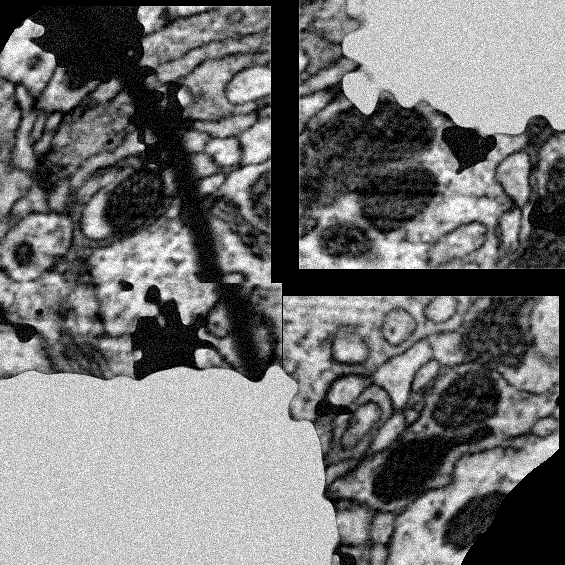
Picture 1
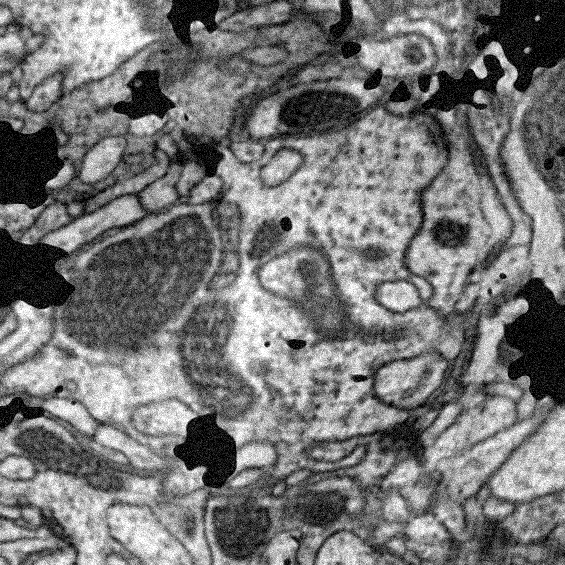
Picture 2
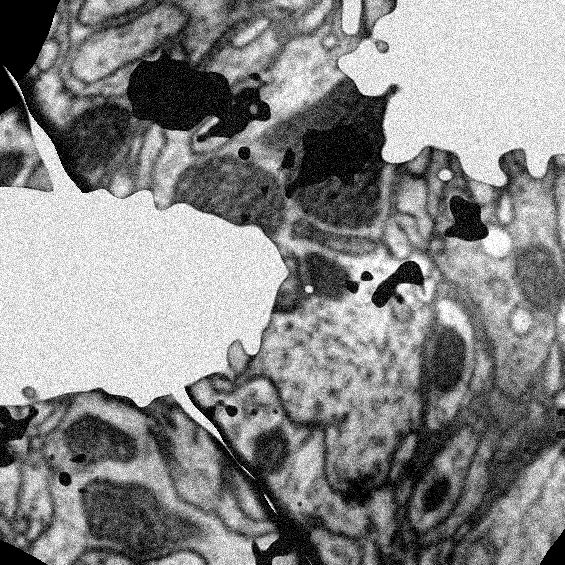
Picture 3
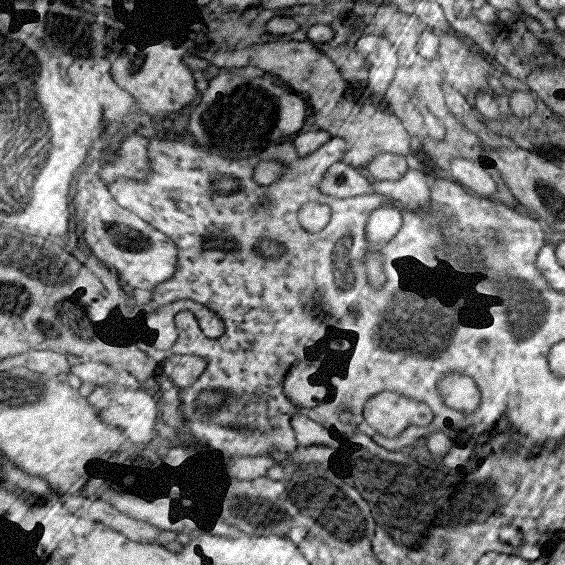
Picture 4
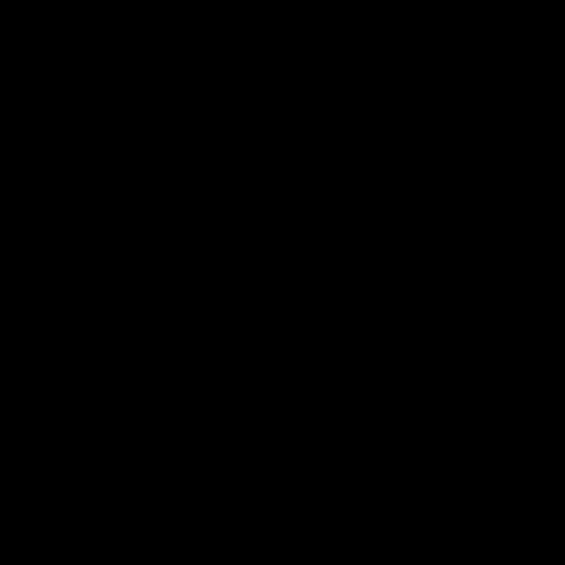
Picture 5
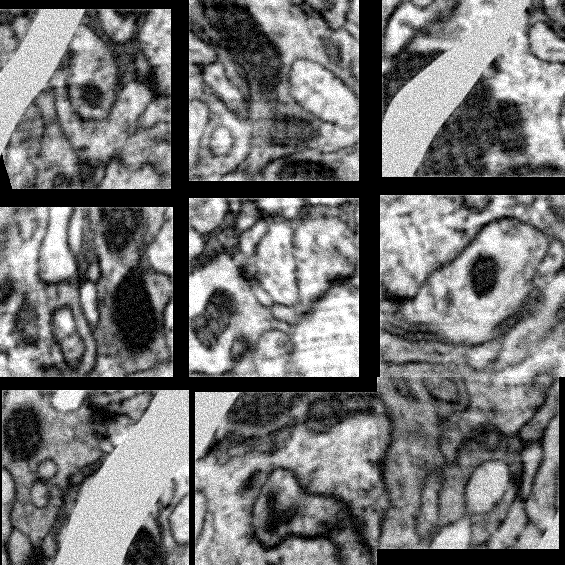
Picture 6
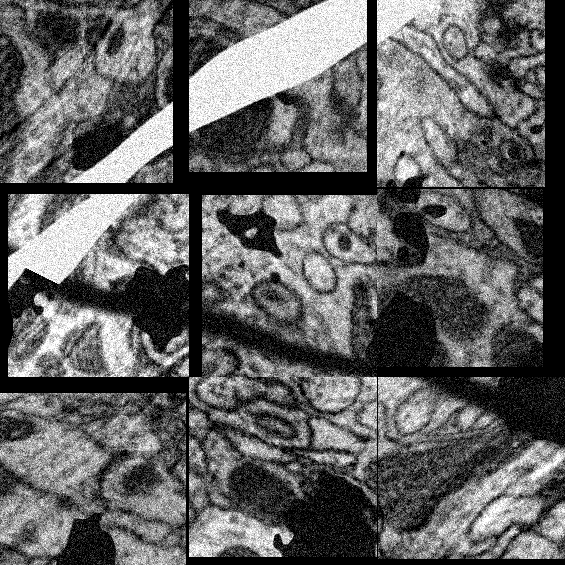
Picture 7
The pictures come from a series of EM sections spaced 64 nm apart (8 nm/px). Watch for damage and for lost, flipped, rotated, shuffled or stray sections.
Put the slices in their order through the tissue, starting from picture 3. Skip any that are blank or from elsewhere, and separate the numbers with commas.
3, 2, 6, 1, 7, 4

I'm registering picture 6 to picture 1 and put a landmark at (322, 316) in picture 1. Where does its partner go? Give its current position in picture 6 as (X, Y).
(355, 445)

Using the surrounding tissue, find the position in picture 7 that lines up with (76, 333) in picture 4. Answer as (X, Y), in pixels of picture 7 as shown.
(84, 364)

